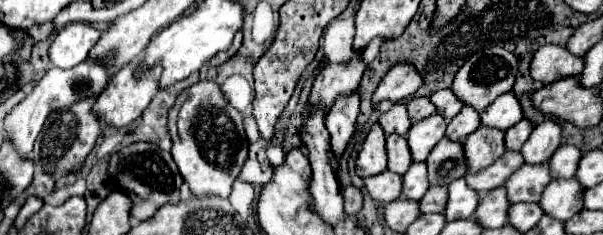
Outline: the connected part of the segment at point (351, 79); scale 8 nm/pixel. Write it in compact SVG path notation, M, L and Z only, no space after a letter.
M353 60L349 66L327 64L315 78L309 104L323 106L327 114L329 108L333 106L333 100L337 100L337 96L341 94L349 96L349 92L357 90L361 80L361 70L365 70L365 64L361 60Z

